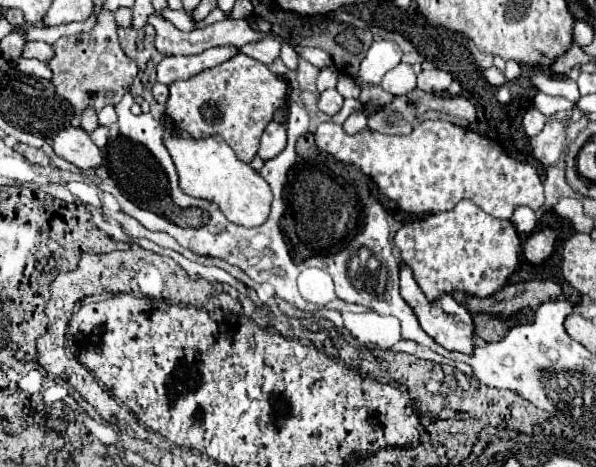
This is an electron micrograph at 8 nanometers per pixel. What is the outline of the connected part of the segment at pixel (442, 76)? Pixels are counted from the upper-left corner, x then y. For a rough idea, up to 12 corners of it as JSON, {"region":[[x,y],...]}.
{"region":[[440,69],[422,71],[418,89],[444,93],[452,75]]}

